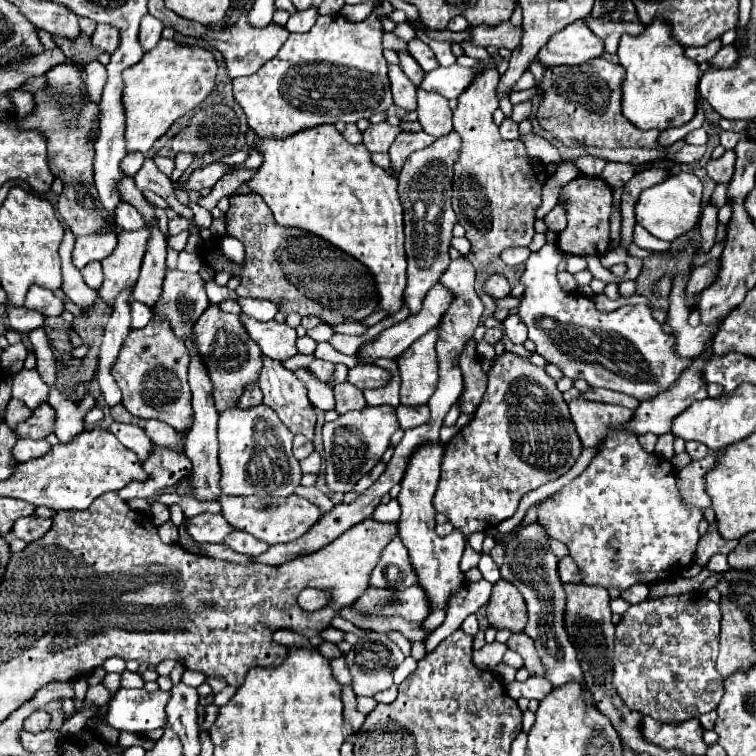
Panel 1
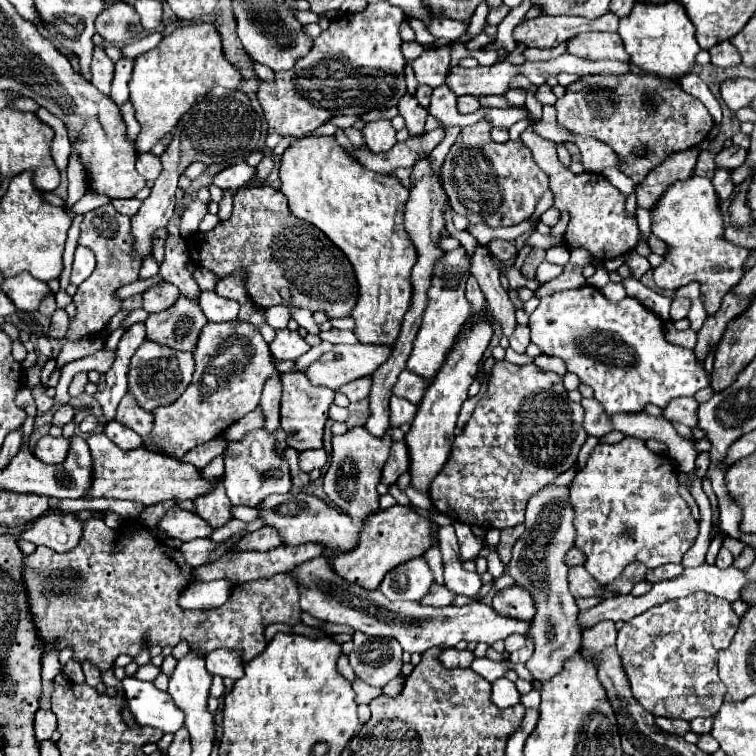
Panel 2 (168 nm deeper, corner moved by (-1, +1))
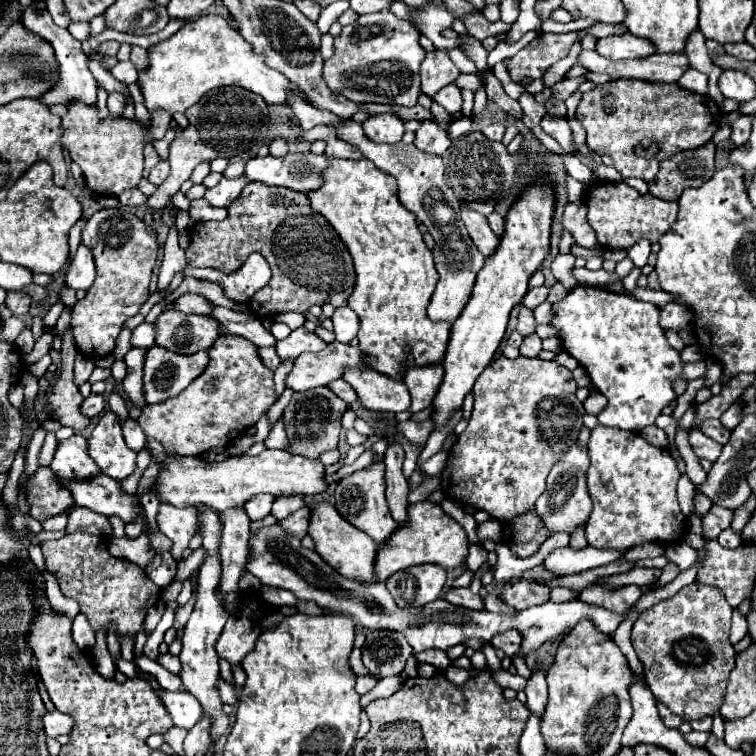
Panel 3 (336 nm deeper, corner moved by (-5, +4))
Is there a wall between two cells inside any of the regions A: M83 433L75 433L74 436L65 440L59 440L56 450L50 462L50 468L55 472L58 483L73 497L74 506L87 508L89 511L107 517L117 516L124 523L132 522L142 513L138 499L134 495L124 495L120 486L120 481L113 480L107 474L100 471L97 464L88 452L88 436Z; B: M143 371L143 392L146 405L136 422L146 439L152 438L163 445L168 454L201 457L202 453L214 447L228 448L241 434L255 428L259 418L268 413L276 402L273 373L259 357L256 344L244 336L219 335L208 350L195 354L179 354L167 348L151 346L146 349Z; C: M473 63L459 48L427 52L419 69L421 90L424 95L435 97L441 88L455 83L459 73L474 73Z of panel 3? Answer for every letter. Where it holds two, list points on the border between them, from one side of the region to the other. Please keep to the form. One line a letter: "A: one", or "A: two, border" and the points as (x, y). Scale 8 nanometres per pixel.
A: two, border (100, 471), (81, 478), (66, 478), (58, 474), (56, 475)
B: two, border (206, 351), (208, 361), (202, 372), (177, 395), (157, 403), (146, 404)
C: two, border (444, 49), (443, 51), (460, 72)

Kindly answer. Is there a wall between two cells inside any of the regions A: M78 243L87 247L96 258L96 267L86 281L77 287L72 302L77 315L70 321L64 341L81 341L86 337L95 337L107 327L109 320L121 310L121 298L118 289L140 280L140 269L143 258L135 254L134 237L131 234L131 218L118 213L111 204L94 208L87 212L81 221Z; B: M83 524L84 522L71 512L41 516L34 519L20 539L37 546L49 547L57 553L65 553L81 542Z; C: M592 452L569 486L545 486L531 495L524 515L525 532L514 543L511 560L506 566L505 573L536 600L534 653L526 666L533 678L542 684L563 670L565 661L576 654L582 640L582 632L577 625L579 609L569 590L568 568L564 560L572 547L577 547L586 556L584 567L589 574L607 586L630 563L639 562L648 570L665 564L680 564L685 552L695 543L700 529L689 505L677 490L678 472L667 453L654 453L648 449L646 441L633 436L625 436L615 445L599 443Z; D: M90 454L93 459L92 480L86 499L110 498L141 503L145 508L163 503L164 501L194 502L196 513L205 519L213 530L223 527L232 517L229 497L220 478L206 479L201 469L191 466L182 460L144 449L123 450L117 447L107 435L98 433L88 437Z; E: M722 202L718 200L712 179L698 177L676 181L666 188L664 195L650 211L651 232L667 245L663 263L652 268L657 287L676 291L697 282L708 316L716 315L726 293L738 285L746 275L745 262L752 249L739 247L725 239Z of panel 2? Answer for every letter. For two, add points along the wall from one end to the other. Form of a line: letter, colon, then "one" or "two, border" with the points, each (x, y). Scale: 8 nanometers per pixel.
A: one
B: one
C: two, border (569, 485), (569, 501), (573, 510), (573, 525), (575, 529), (574, 545)
D: two, border (220, 481), (210, 491), (202, 494), (194, 501)
E: one

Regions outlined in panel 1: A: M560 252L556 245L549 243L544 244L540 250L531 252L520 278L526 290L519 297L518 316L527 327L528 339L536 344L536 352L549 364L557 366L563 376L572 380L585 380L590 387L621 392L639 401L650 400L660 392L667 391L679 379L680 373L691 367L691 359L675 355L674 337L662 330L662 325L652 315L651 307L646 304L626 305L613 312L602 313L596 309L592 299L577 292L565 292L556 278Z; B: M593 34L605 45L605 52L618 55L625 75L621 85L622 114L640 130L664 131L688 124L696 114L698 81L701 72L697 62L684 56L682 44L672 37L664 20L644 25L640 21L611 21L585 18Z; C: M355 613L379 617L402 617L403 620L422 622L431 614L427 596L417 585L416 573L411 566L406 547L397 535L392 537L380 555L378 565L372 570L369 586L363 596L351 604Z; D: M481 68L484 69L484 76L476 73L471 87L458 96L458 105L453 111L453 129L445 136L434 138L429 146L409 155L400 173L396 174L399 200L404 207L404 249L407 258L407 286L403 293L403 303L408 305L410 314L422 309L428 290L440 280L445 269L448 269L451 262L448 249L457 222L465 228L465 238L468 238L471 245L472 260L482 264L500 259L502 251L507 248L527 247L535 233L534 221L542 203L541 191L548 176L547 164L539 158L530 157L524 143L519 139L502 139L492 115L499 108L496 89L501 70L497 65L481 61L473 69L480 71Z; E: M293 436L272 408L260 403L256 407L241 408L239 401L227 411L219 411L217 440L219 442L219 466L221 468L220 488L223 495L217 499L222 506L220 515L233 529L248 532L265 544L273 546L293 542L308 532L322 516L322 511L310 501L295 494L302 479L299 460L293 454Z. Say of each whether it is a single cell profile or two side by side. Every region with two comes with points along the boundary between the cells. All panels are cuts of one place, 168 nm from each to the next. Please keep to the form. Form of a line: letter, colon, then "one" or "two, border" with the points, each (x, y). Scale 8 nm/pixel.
A: one
B: two, border (645, 25), (642, 32), (637, 35), (623, 34), (619, 38), (616, 49), (617, 53)
C: two, border (369, 584), (389, 587), (393, 590), (401, 590), (413, 583), (416, 584)
D: two, border (453, 128), (460, 139), (460, 151), (453, 166), (451, 185), (452, 211), (457, 221)
E: two, border (294, 493), (285, 496), (268, 495), (264, 497), (256, 494), (223, 495)

